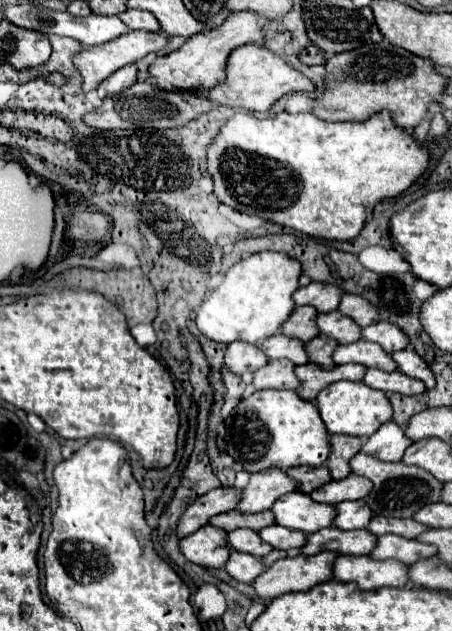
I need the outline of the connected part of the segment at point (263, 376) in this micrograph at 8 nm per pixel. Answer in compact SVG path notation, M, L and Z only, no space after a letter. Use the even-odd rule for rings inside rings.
M272 360L252 376L252 386L256 390L264 388L290 388L298 390L300 382L294 376L294 364L288 360Z

